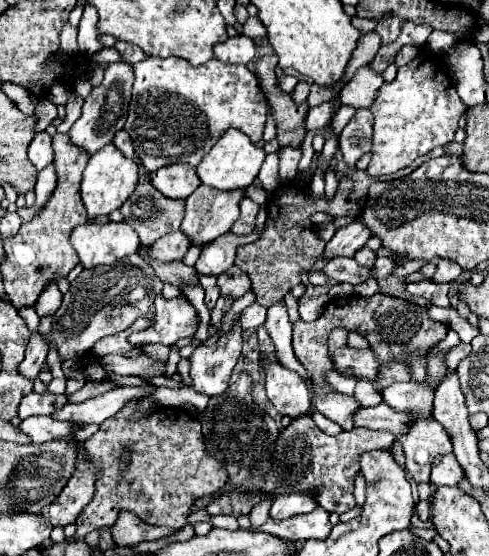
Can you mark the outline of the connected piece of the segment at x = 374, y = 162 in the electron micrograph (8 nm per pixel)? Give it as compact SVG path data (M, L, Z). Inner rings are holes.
M415 56L407 66L397 70L397 78L393 82L385 82L377 90L377 98L369 110L375 118L375 132L371 146L373 158L367 166L367 174L377 178L411 166L415 158L437 146L447 146L453 140L457 122L465 114L467 106L461 102L449 74L437 70L429 58ZM437 126L439 132L435 132Z

